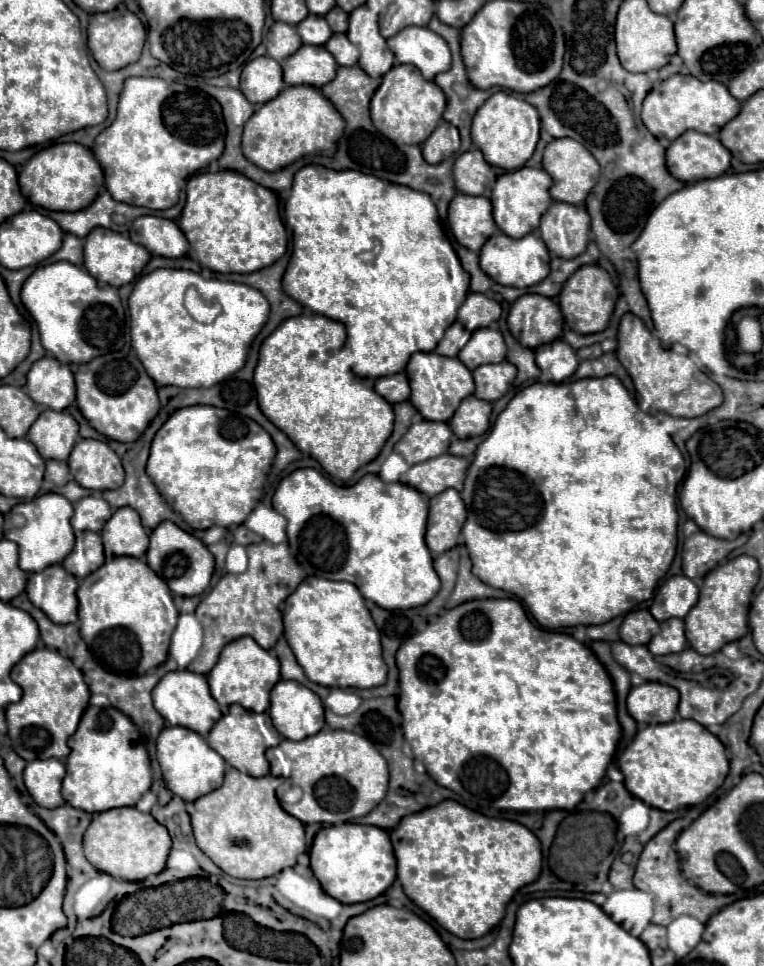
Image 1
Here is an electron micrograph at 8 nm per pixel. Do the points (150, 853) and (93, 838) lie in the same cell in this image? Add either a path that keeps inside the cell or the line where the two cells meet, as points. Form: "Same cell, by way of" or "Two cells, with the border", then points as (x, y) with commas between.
Same cell, by way of (121, 846)

